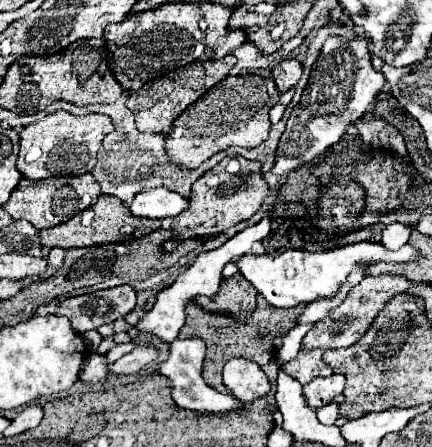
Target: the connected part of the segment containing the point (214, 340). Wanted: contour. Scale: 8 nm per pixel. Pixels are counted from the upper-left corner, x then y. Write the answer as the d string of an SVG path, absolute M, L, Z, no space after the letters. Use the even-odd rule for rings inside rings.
M259 295L257 297L257 309L253 311L253 315L249 319L245 319L243 323L239 323L239 321L233 321L231 317L227 317L227 315L207 313L199 305L189 303L187 305L187 325L183 327L181 337L201 337L201 341L205 341L207 355L205 355L205 363L203 363L203 379L211 387L227 393L227 389L223 385L223 379L221 379L221 371L223 371L223 365L227 363L227 359L247 357L247 359L257 361L259 365L269 363L275 357L273 339L283 337L289 329L293 329L297 325L297 319L299 319L299 315L303 313L305 307L306 304L301 303L297 307L290 309L277 309L277 307L269 305ZM261 333L265 333L265 337L261 337Z

